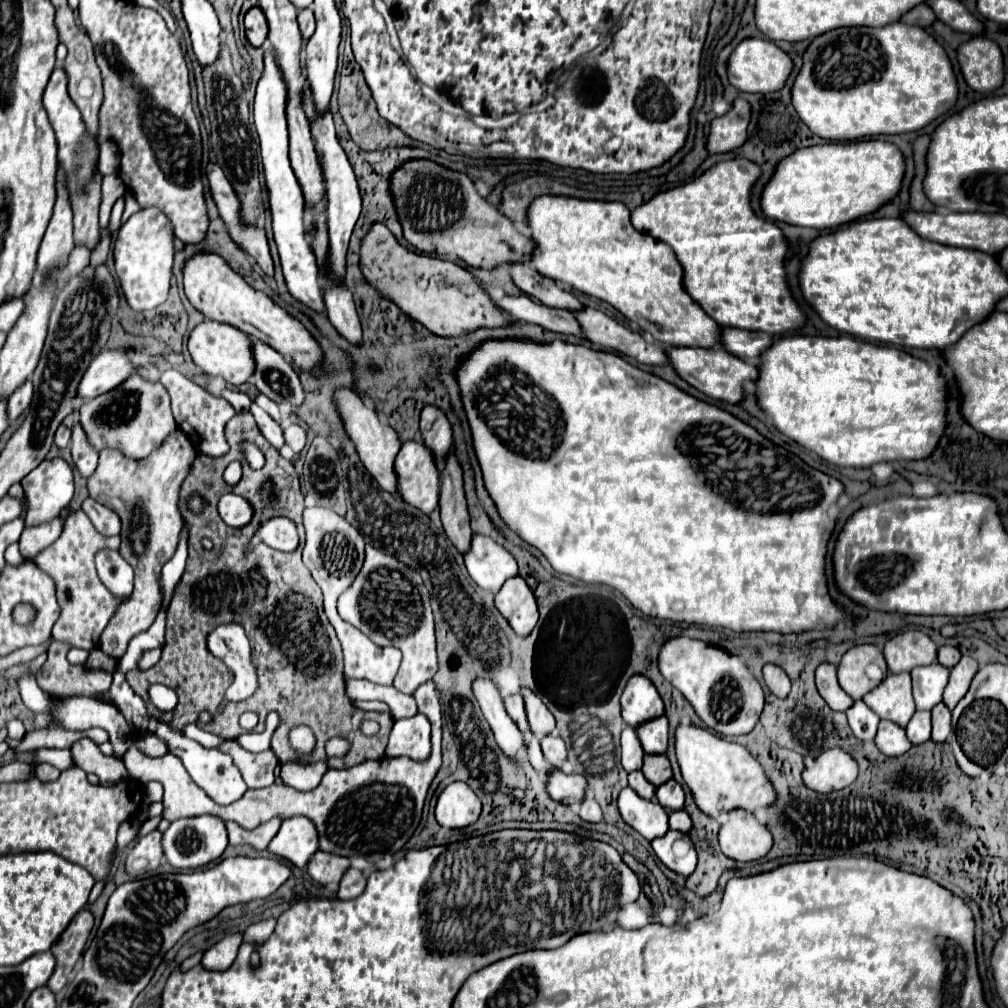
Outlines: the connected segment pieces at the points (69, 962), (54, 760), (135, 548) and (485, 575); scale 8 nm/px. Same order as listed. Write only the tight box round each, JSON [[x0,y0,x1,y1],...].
[[46,909,94,993],[32,747,74,771],[88,429,196,659],[464,535,518,593]]

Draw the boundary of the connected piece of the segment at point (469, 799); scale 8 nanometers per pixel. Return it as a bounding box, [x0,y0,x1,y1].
[436,781,480,829]

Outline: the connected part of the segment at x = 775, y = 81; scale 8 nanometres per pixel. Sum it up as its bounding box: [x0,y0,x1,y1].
[726,39,792,93]

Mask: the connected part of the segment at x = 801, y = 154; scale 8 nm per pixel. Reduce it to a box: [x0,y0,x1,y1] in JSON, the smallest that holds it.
[760,139,904,229]

